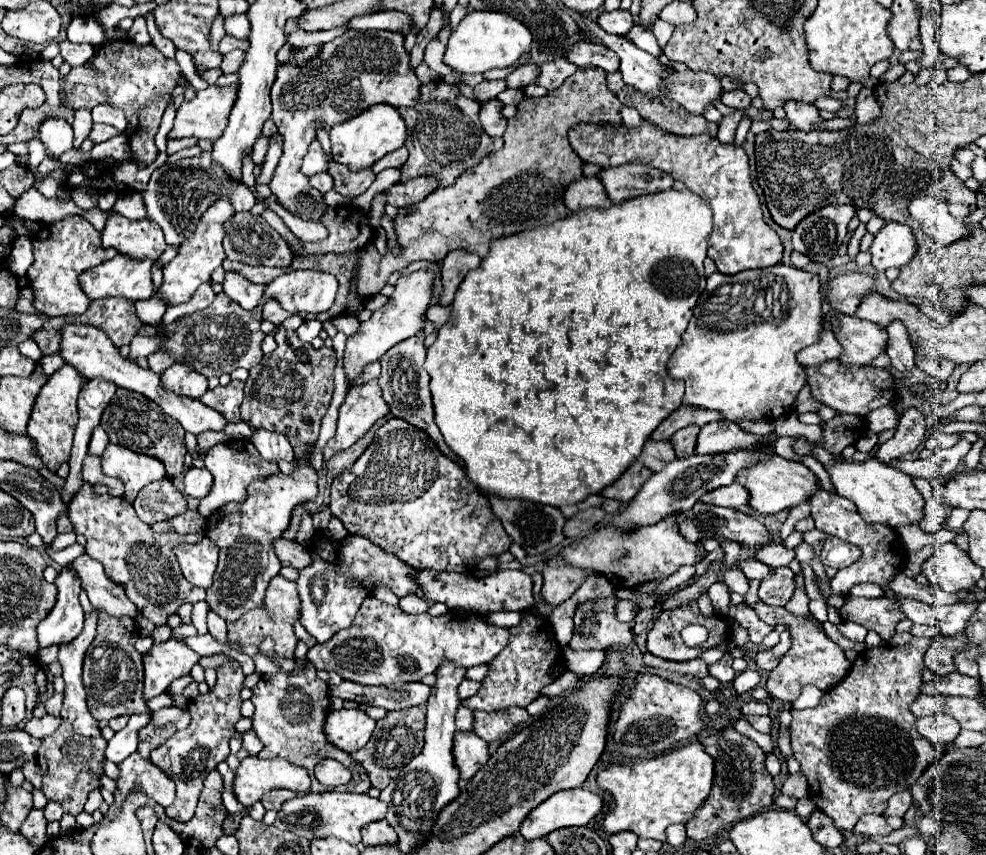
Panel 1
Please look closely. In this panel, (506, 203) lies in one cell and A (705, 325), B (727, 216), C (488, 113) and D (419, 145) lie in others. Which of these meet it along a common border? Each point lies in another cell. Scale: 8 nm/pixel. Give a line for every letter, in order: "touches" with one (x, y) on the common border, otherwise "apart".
A: apart
B: touches (592, 124)
C: touches (505, 129)
D: touches (474, 165)

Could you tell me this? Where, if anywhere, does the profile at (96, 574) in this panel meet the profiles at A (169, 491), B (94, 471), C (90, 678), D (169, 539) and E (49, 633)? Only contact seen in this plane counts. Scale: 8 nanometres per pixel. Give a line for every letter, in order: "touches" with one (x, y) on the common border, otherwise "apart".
A: apart
B: apart
C: touches (115, 616)
D: touches (114, 581)
E: touches (78, 574)

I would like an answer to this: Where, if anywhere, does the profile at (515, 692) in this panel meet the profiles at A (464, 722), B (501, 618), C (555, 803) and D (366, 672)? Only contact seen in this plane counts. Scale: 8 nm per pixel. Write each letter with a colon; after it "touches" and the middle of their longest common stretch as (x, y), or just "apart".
A: touches (468, 707)
B: touches (521, 620)
C: apart
D: touches (504, 649)

